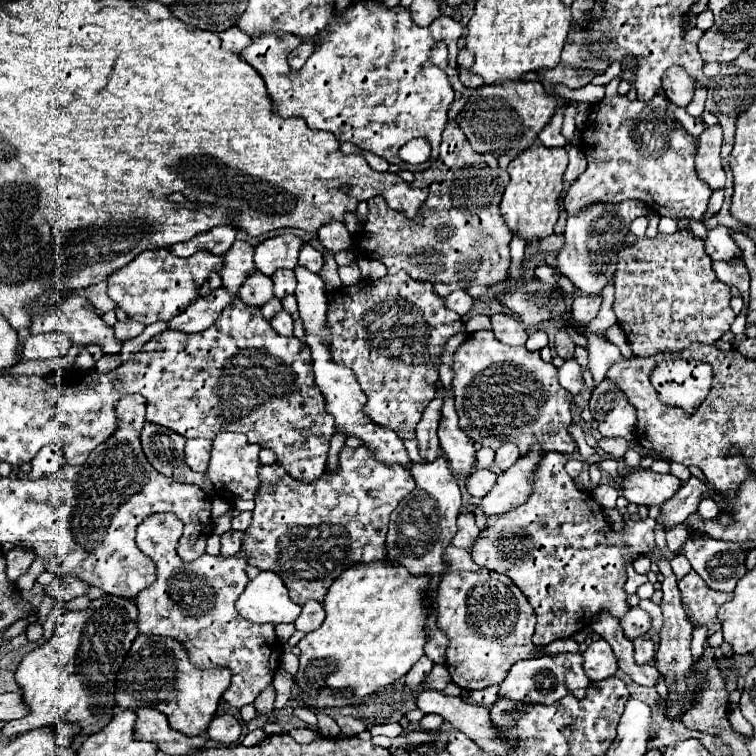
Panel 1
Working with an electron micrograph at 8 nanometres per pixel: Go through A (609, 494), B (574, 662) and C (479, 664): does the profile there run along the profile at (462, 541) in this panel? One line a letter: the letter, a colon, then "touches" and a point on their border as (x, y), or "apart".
A: apart
B: apart
C: touches (461, 548)

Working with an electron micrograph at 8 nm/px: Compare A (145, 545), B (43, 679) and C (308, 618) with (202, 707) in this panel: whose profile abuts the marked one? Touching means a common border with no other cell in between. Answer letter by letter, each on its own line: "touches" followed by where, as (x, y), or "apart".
A: touches (191, 660)
B: touches (118, 671)
C: apart

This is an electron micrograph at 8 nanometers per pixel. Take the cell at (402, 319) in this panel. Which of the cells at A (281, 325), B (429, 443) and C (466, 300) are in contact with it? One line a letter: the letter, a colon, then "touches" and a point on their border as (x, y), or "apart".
A: apart
B: touches (423, 410)
C: touches (452, 310)

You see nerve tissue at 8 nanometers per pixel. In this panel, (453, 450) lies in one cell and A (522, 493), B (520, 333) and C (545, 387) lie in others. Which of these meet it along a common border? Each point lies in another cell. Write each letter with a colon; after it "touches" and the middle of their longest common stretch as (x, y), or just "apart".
A: apart
B: apart
C: touches (458, 421)

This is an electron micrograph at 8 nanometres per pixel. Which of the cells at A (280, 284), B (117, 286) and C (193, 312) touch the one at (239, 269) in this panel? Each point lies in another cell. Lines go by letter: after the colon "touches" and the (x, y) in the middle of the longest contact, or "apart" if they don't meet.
A: apart
B: touches (222, 264)
C: touches (229, 290)

